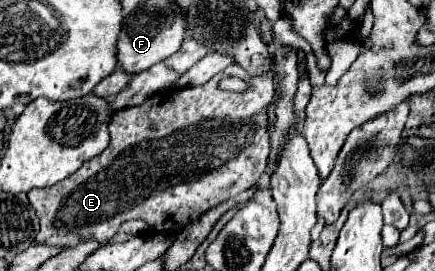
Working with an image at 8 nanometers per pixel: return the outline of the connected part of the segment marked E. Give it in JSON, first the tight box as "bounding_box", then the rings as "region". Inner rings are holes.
{"bounding_box":[28,65,274,247],"region":[[[230,65],[230,69],[214,75],[204,85],[170,89],[146,99],[142,105],[116,111],[110,121],[110,145],[102,155],[86,161],[72,177],[52,187],[28,193],[28,199],[40,217],[40,233],[36,241],[42,245],[62,247],[78,245],[90,237],[96,241],[108,241],[114,237],[122,221],[136,217],[150,221],[154,233],[176,233],[208,209],[252,189],[268,167],[268,105],[272,101],[274,81],[268,73],[252,77],[242,67]],[[228,75],[248,79],[250,89],[246,93],[222,93],[218,81]],[[150,123],[154,123],[156,129],[150,129]]]}

